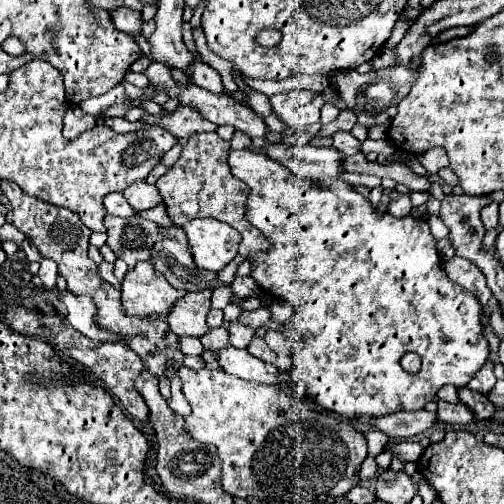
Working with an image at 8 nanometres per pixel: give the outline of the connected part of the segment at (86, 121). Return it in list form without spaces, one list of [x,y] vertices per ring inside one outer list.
[[[72,105],[72,107],[66,111],[66,115],[64,115],[64,131],[62,131],[62,133],[64,133],[66,139],[74,139],[74,137],[78,137],[80,133],[92,129],[94,125],[96,125],[96,117],[86,115],[86,113],[82,113],[76,105]]]

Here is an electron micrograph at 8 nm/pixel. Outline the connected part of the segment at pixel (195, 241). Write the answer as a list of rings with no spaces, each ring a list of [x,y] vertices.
[[[196,219],[186,223],[182,229],[198,267],[220,271],[236,257],[240,233],[232,225],[218,219]]]

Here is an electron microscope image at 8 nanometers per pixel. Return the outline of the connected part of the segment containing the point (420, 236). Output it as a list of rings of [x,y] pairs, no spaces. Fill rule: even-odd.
[[[250,149],[230,151],[228,165],[232,169],[232,175],[242,179],[250,187],[248,211],[246,211],[248,221],[256,229],[260,229],[264,233],[264,237],[270,241],[268,251],[248,257],[256,265],[254,271],[250,273],[250,277],[254,277],[258,281],[258,285],[265,293],[268,292],[274,299],[290,301],[298,309],[298,315],[292,317],[290,323],[286,323],[286,331],[284,331],[284,335],[294,341],[294,355],[292,355],[294,365],[290,369],[292,393],[296,393],[298,397],[310,397],[310,399],[318,401],[318,405],[322,405],[324,409],[336,411],[342,417],[352,419],[358,415],[382,417],[382,415],[390,415],[396,411],[424,409],[424,405],[436,397],[436,393],[442,385],[452,383],[456,387],[464,387],[470,383],[472,375],[486,363],[486,337],[482,335],[482,305],[470,291],[464,291],[464,287],[452,283],[448,279],[448,275],[444,275],[444,269],[442,269],[442,263],[440,263],[438,251],[436,251],[436,239],[432,237],[430,227],[424,219],[414,219],[414,217],[396,219],[388,213],[378,211],[376,207],[372,207],[372,203],[362,193],[354,191],[352,185],[344,183],[342,179],[324,179],[324,181],[300,179],[298,175],[292,175],[292,171],[288,171],[288,167],[280,167],[280,163],[276,163],[274,159],[268,159],[266,155],[254,153]],[[406,351],[414,351],[420,355],[422,367],[418,373],[406,373],[400,367],[400,357]]]

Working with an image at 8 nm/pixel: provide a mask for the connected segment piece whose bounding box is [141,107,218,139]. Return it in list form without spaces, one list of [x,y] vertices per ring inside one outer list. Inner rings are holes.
[[[178,107],[172,115],[168,117],[154,116],[146,113],[141,119],[143,123],[157,124],[160,127],[164,127],[170,135],[176,135],[176,137],[188,137],[192,135],[194,131],[196,133],[210,133],[210,131],[216,131],[218,125],[210,123],[208,119],[204,119],[198,111],[190,109],[190,107]]]

